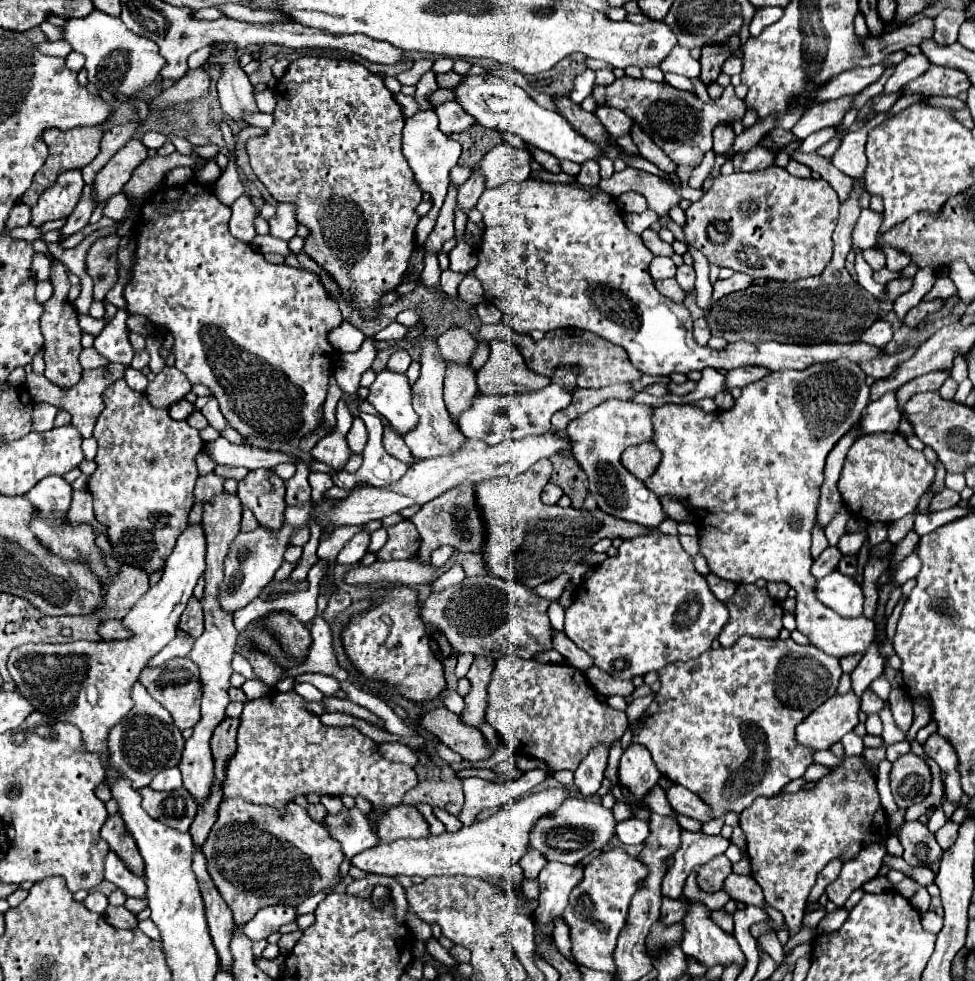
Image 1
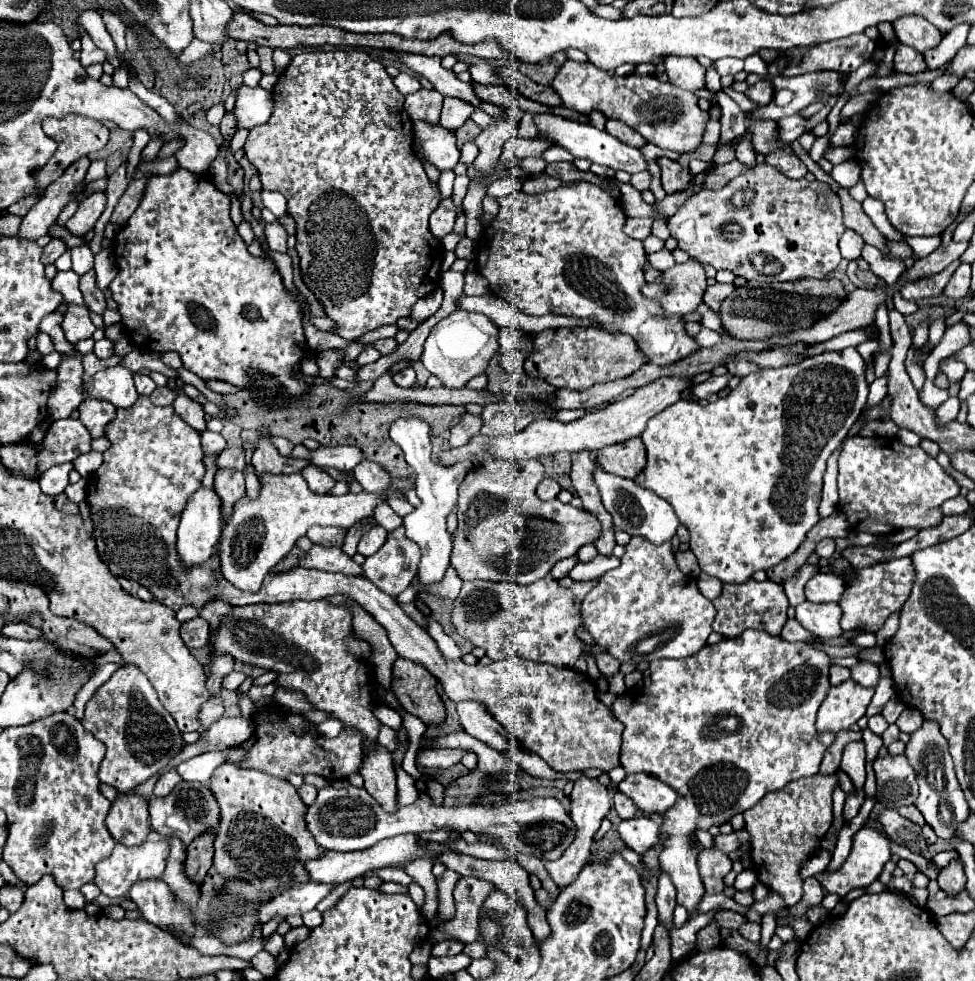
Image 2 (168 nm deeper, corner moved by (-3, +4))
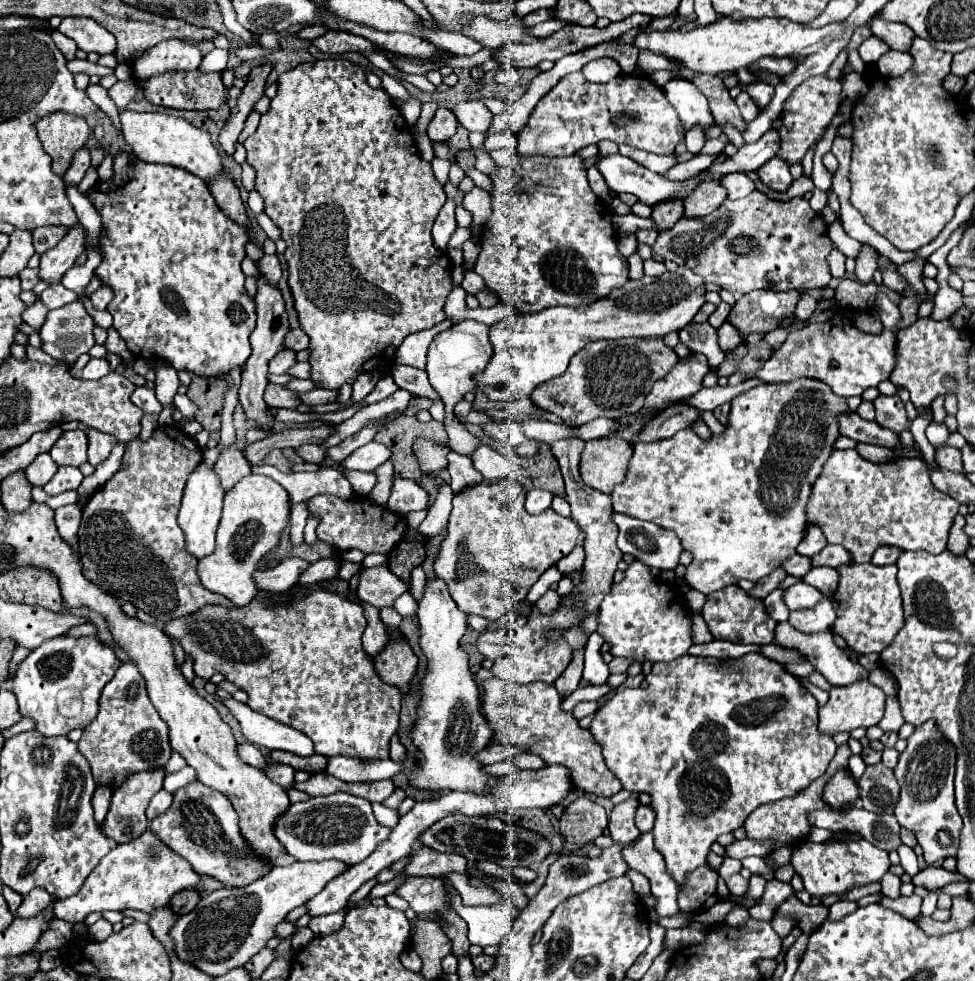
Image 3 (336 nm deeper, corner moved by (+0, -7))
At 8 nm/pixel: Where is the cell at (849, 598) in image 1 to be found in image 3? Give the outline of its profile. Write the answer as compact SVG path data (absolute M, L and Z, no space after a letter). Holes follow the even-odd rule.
M797 582L789 588L785 588L785 604L789 610L801 610L801 608L811 608L815 606L819 600L823 600L823 594L805 584L805 582Z

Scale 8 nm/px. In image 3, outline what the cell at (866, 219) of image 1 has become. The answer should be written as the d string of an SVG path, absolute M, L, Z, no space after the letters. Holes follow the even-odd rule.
M833 250L829 254L827 264L829 264L829 270L831 270L833 278L843 278L843 274L845 274L845 256L839 250Z

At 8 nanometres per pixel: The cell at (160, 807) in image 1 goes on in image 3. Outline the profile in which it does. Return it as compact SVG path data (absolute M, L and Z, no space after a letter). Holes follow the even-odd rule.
M199 780L179 788L173 794L169 810L149 822L149 830L155 832L173 852L183 856L201 876L209 876L223 886L243 888L253 880L259 880L269 868L269 860L257 856L239 830L239 818L227 796L207 788Z

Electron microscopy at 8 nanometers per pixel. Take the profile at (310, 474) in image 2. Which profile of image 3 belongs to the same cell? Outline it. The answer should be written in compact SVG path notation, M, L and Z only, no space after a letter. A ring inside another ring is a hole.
M307 502L292 505L290 514L290 540L293 544L304 543L304 528L308 515Z

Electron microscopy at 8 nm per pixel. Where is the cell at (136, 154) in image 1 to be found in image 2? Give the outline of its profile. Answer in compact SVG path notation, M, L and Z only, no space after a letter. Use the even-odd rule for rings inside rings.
M96 191L92 195L88 195L78 205L78 211L74 213L74 217L66 223L66 229L78 237L86 235L94 227L94 223L98 221L104 207L106 207L106 191Z

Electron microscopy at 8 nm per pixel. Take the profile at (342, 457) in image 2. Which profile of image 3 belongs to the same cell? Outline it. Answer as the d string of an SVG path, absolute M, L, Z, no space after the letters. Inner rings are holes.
M369 442L361 448L357 448L349 458L343 460L343 466L349 470L363 470L363 472L373 472L377 466L387 462L391 458L391 452L385 444L379 442Z

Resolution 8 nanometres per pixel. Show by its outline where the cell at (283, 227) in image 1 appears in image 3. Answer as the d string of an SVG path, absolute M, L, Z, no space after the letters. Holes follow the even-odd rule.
M265 254L265 256L257 262L257 266L259 266L259 272L265 276L265 280L269 280L269 284L277 286L279 278L281 278L281 264L279 264L277 256L275 256L275 254L273 254L273 256L267 256L267 254Z

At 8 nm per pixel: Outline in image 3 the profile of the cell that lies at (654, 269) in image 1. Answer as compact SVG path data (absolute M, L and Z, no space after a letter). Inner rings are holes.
M653 258L645 260L645 266L643 266L645 276L661 276L665 270L667 270L667 268L665 268L663 262L657 262L657 260L653 260Z

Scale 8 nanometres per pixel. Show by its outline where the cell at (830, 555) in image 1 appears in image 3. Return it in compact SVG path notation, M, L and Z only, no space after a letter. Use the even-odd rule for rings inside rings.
M773 590L767 598L763 598L763 604L765 604L765 612L769 612L769 616L775 620L775 622L787 622L789 618L790 610L787 610L785 602L783 602L783 590Z

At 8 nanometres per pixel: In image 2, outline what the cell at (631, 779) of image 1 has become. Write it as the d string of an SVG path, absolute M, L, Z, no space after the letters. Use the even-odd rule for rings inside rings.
M632 773L618 785L618 789L628 795L634 805L644 813L664 813L678 801L678 793L664 785L664 781L656 781L656 777L648 773Z

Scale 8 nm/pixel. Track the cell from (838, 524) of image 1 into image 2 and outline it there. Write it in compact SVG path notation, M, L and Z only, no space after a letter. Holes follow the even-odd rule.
M828 537L828 539L822 539L822 541L816 545L814 551L820 553L822 559L830 559L832 553L834 553L834 549L836 549L836 541L834 541L832 537Z

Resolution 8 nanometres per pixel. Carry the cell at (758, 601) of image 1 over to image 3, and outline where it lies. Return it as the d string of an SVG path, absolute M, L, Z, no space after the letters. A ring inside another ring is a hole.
M729 586L723 590L717 590L713 594L707 596L703 610L701 610L713 638L717 640L729 640L735 644L771 644L775 638L775 622L767 616L763 602L751 598L745 590L741 590L739 586Z

